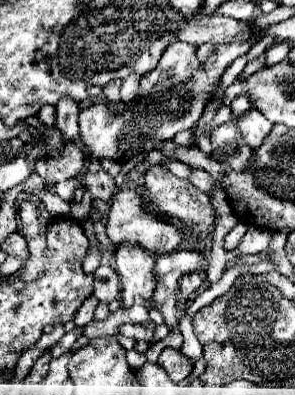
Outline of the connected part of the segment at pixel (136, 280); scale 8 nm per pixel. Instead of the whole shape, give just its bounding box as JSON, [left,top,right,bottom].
[115,244,155,306]

